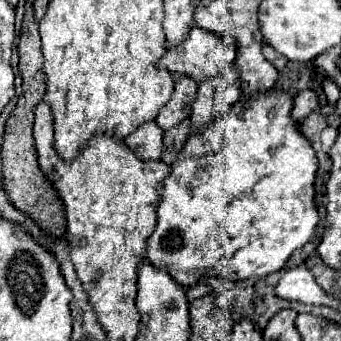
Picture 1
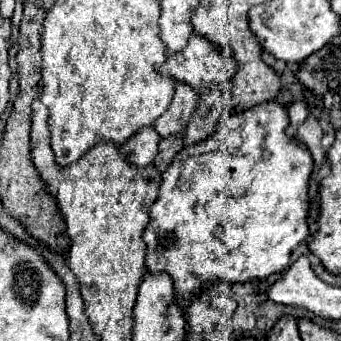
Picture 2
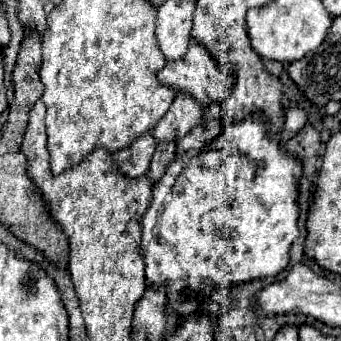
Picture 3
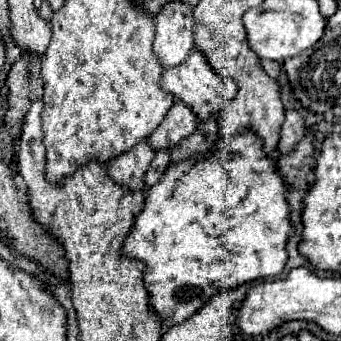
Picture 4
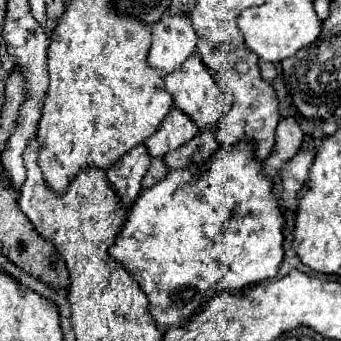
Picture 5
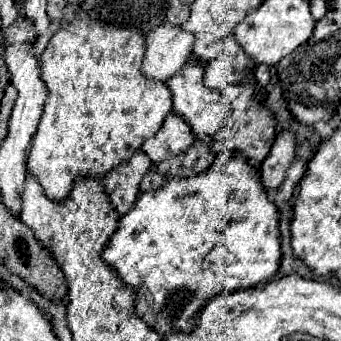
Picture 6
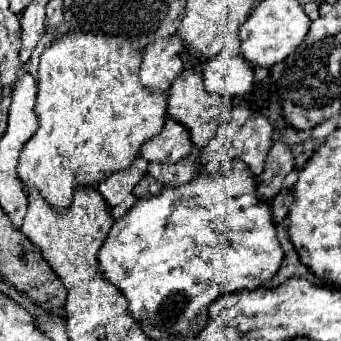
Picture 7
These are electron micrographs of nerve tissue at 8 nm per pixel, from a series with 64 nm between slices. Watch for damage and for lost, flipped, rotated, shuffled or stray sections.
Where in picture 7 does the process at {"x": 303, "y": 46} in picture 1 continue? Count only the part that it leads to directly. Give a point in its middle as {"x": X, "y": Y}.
{"x": 279, "y": 26}

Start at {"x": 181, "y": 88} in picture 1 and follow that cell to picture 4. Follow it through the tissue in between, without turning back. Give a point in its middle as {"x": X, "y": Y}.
{"x": 181, "y": 122}

